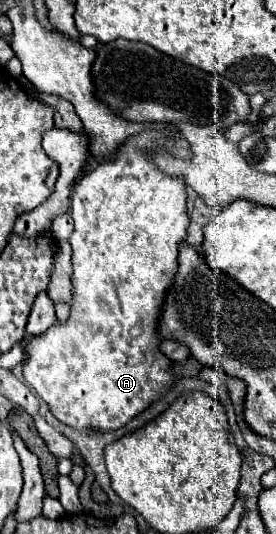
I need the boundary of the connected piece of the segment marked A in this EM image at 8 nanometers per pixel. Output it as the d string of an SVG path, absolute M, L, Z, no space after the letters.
M144 130L138 136L130 136L120 146L114 162L104 160L74 184L74 206L70 210L74 220L74 232L70 236L70 318L66 324L56 322L46 334L32 338L26 344L26 382L44 402L48 402L52 414L60 422L78 430L116 430L140 414L150 402L158 400L174 382L170 370L172 362L158 350L160 338L156 336L156 318L166 286L174 280L178 244L186 240L190 218L186 214L186 182L180 176L160 170L154 160L158 150L170 150L174 158L186 162L192 158L190 144L180 134L174 134L174 138L168 140L158 130Z

